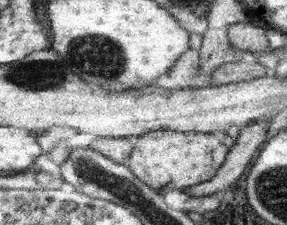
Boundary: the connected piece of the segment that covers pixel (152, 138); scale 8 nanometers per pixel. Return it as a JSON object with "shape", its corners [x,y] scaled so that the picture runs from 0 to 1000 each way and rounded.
{"shape":[[[603,578],[530,582],[467,613],[467,667],[446,742],[519,827],[571,858],[582,844],[666,836],[728,809],[777,738],[805,662],[749,591],[652,591]]]}

